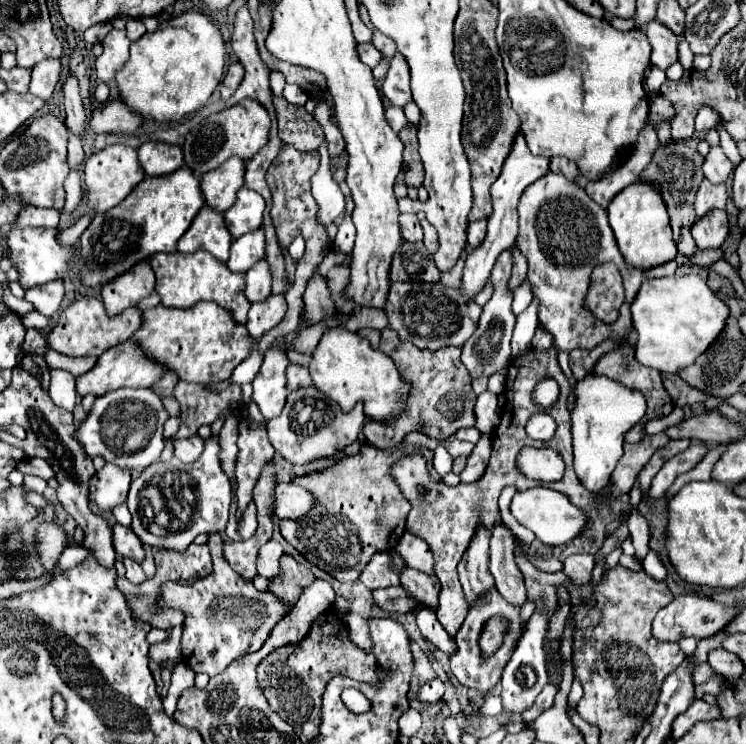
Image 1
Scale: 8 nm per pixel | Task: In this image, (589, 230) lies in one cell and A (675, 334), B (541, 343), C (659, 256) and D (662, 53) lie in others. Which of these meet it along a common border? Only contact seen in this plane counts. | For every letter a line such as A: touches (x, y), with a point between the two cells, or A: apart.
A: touches (633, 301)
B: touches (548, 332)
C: touches (617, 245)
D: apart

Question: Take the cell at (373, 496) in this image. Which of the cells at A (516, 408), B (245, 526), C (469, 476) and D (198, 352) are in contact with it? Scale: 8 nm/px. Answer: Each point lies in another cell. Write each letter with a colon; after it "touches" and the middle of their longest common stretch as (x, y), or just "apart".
A: touches (401, 491)
B: apart
C: apart
D: apart

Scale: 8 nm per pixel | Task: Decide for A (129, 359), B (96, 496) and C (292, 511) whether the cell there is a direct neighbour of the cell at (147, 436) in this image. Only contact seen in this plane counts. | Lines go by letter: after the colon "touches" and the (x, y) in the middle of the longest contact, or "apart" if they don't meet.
A: touches (122, 387)
B: touches (119, 467)
C: apart

